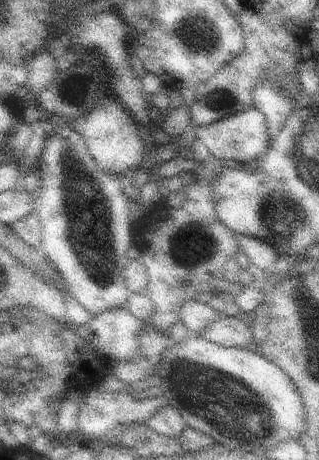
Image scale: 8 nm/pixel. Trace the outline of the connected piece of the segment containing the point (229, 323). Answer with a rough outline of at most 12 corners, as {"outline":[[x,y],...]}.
{"outline":[[224,313],[202,337],[226,349],[244,349],[252,327]]}

